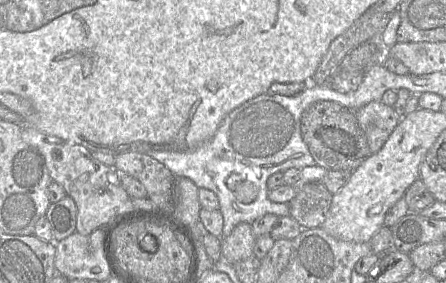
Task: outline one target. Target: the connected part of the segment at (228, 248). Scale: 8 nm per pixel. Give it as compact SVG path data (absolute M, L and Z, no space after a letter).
M238 223L232 232L221 239L221 256L230 264L235 264L254 255L256 237L251 224Z

